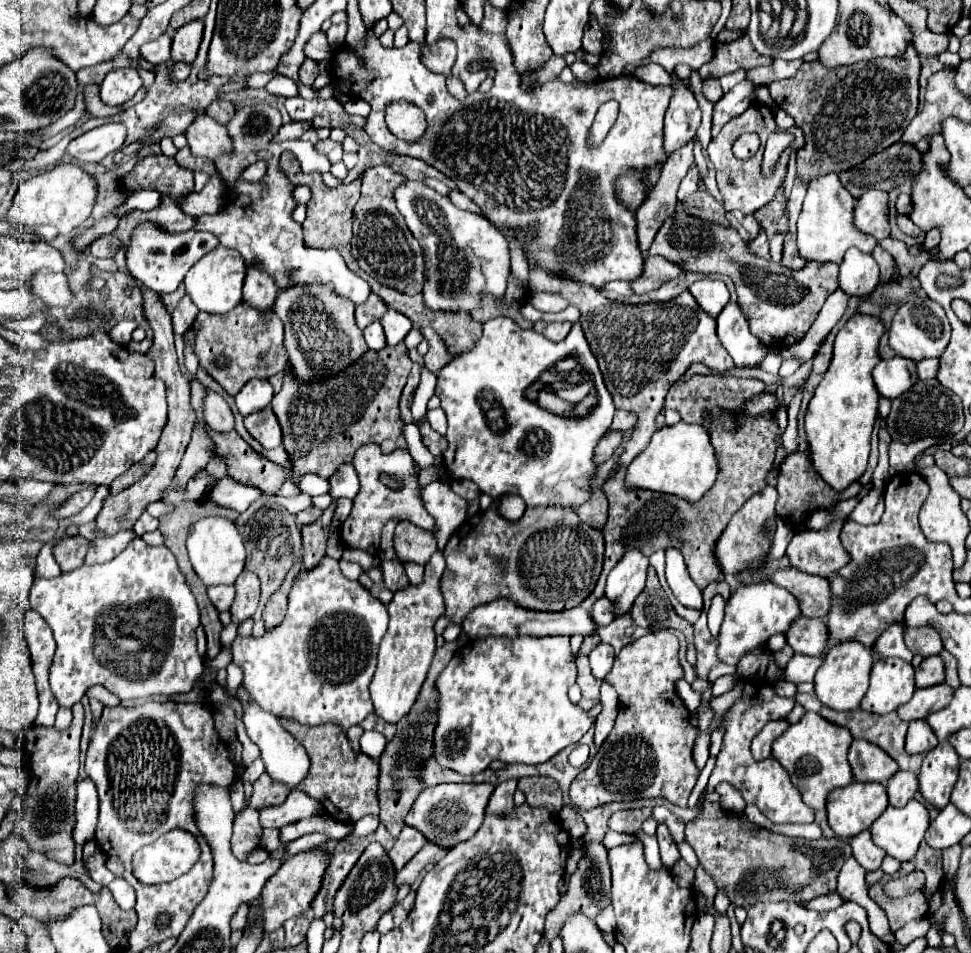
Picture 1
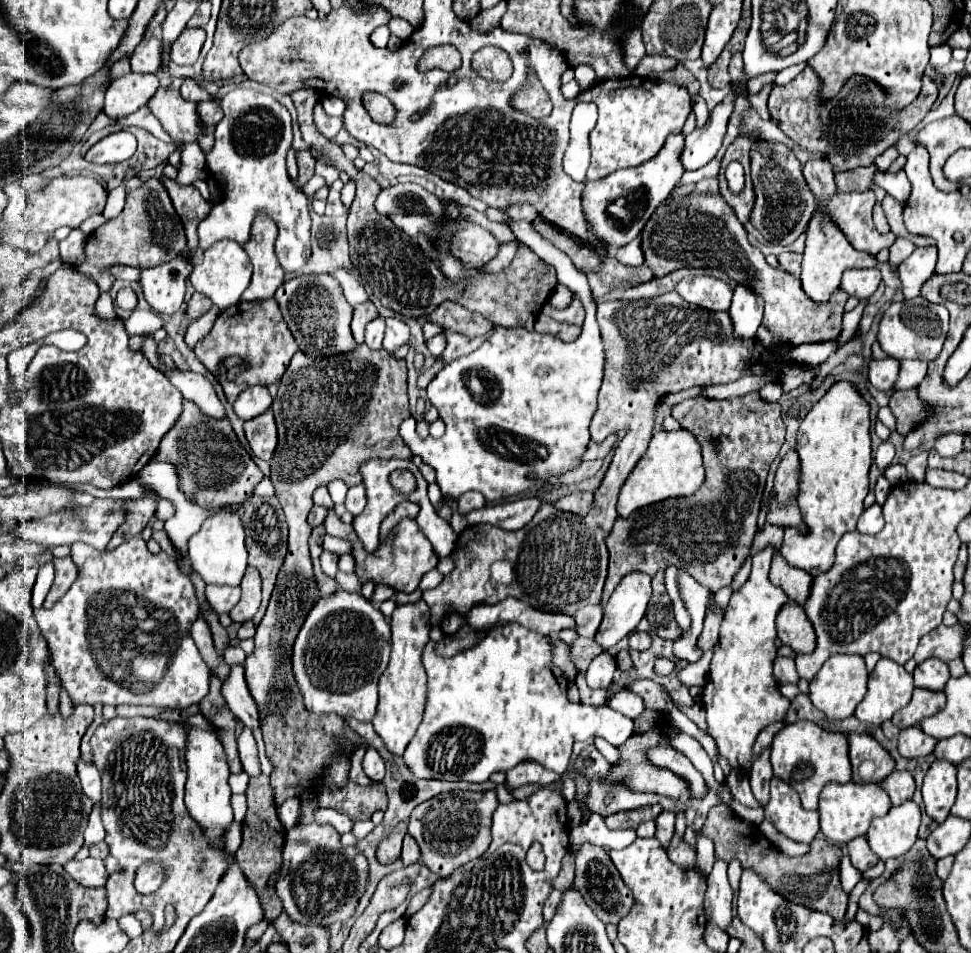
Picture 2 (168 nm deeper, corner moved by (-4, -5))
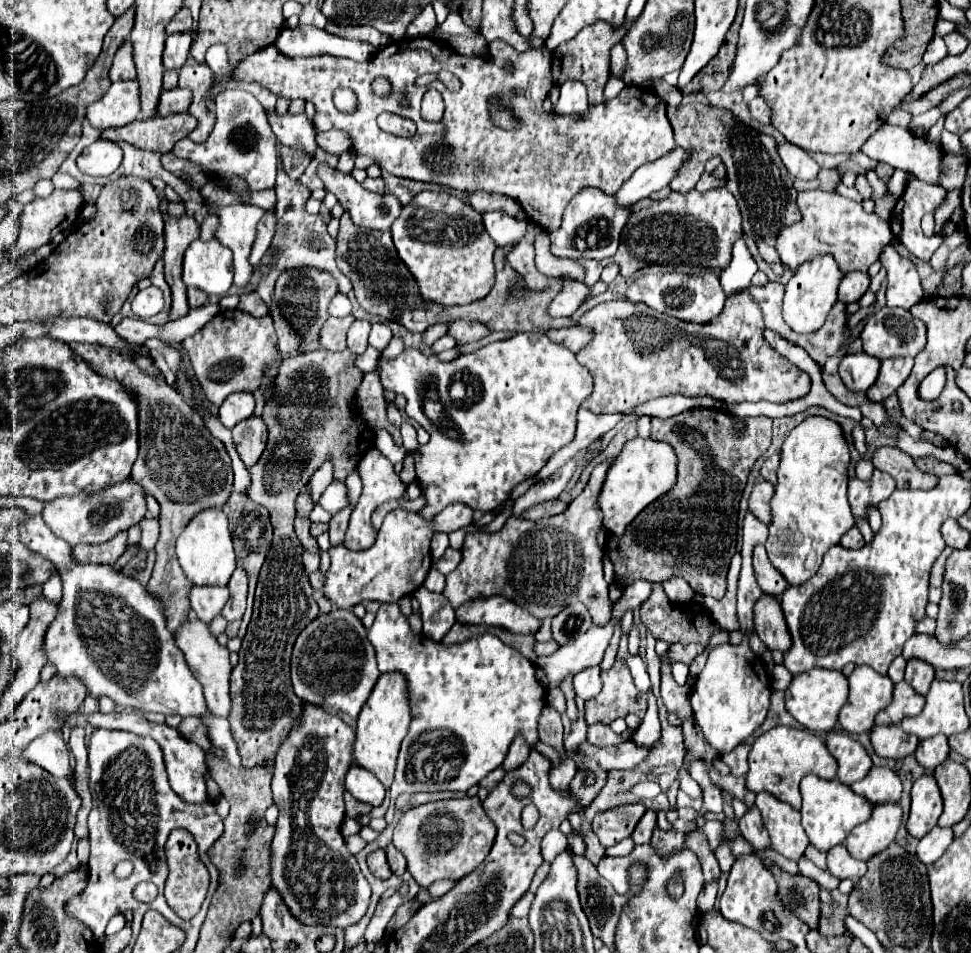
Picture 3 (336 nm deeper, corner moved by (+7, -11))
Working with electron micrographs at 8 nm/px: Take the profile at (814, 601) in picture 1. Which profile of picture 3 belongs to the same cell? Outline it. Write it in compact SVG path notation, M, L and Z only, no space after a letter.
M755 545L753 547L753 569L755 569L755 577L757 577L757 583L759 583L763 593L767 593L767 595L781 595L787 589L787 581L769 563L763 545Z

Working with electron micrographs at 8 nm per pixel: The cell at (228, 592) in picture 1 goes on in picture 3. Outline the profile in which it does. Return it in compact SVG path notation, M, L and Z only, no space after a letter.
M193 585L191 587L191 609L205 623L211 623L213 617L221 613L221 607L229 599L227 587L211 587L211 585Z

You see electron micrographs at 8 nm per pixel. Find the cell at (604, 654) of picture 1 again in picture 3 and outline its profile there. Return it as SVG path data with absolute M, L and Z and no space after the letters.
M587 667L581 673L573 677L573 687L577 697L581 699L591 699L601 691L601 677L599 677L599 667Z

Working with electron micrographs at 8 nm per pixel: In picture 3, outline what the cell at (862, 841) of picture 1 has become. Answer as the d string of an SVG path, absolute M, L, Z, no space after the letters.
M835 845L831 851L827 851L827 871L837 879L861 879L867 871L867 865L863 861L857 861L849 855L845 845Z

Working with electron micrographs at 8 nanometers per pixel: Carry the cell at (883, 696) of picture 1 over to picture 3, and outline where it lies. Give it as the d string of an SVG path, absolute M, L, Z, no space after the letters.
M859 665L849 675L849 697L839 711L837 725L845 733L865 733L873 727L875 715L891 703L893 683L867 665Z

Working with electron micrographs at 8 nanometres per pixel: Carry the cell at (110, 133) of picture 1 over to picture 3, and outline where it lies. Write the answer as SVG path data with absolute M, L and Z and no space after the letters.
M95 141L85 147L77 157L77 167L85 175L111 175L123 159L123 151L117 143L111 141Z

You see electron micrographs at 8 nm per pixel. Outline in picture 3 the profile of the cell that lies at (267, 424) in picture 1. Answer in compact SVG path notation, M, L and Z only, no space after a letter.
M249 417L233 429L233 441L241 461L251 467L259 461L267 443L267 425L261 417Z

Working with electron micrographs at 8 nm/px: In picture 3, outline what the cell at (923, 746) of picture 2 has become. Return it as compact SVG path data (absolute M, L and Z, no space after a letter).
M875 725L871 729L871 745L879 757L901 759L901 757L915 753L919 739L915 735L905 733L901 729L901 725L891 725L891 727L877 727Z

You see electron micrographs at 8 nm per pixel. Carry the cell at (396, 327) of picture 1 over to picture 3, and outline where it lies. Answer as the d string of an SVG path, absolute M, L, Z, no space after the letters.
M375 321L371 327L371 333L369 333L369 345L375 347L377 351L383 351L387 347L387 343L391 341L391 337L393 337L391 329L385 323Z

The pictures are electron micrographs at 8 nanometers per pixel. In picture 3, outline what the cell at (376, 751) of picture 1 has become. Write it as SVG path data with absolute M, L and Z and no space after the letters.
M351 767L347 773L347 791L361 803L369 803L373 807L379 807L385 799L385 787L371 775L369 771L363 771L361 767Z

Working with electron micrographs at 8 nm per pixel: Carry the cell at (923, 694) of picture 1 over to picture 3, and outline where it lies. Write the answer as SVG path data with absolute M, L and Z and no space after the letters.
M901 681L901 683L895 685L893 701L875 717L875 723L877 725L901 723L903 717L919 715L923 711L923 705L925 705L925 697L915 693L915 689L911 685Z

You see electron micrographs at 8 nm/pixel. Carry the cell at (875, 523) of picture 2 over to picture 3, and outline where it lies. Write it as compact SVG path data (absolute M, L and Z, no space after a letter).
M853 527L853 529L849 529L843 537L841 537L841 547L845 547L845 549L859 549L859 547L863 547L865 545L865 541L863 541L863 535L861 535L861 531L857 529L857 527Z

